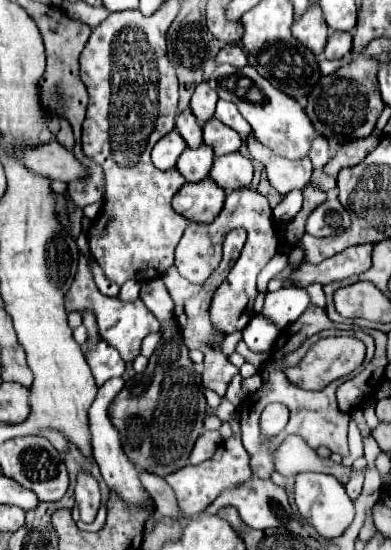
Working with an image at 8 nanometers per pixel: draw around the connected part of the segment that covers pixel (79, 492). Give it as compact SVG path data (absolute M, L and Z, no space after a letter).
M81 472L77 478L75 500L77 500L77 508L81 512L81 520L93 522L97 516L99 504L101 504L101 496L99 496L99 486L97 486L95 478L89 476L87 472Z

